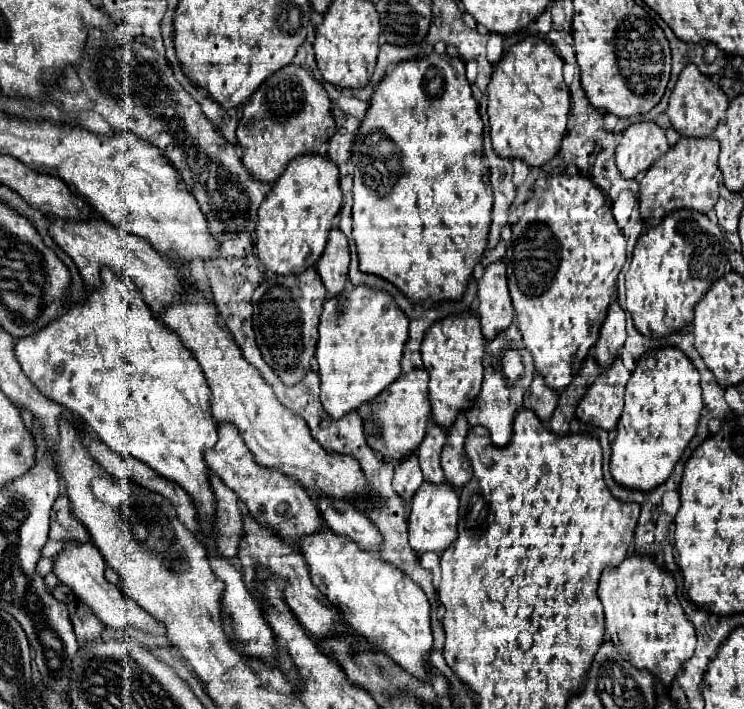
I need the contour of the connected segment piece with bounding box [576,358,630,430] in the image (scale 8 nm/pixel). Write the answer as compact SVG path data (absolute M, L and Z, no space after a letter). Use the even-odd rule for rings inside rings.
M616 358L582 396L576 406L576 416L604 430L614 430L624 408L624 386L628 378L630 372L622 364L622 358Z

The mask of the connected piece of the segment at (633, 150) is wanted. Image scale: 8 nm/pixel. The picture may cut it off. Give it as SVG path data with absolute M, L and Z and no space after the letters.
M656 122L632 124L618 138L616 166L624 178L636 178L668 148L666 132Z

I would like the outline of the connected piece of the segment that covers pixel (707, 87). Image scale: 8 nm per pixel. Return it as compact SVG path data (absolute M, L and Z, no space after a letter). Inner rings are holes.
M686 66L670 94L670 104L668 104L666 114L672 126L676 128L676 132L680 132L682 136L712 136L726 108L728 108L728 98L720 90L720 86L714 84L710 76L702 74L696 66Z

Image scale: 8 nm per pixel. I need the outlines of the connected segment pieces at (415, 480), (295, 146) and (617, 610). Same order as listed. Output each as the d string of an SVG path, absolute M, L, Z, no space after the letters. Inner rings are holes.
M408 454L406 460L398 462L394 466L394 480L392 486L394 490L404 498L410 500L414 496L414 492L418 490L418 486L422 484L422 470L418 466L418 458L416 454Z
M288 64L274 72L252 94L244 106L244 116L238 124L238 144L242 146L242 164L262 182L272 184L286 168L286 164L308 152L318 152L334 134L334 118L330 114L332 102L324 86L314 80L308 68Z
M632 554L622 564L610 566L602 572L598 598L604 606L606 632L618 646L622 658L638 668L648 670L664 686L670 686L686 658L694 654L696 646L694 624L688 620L678 602L672 572L660 568L652 556Z

